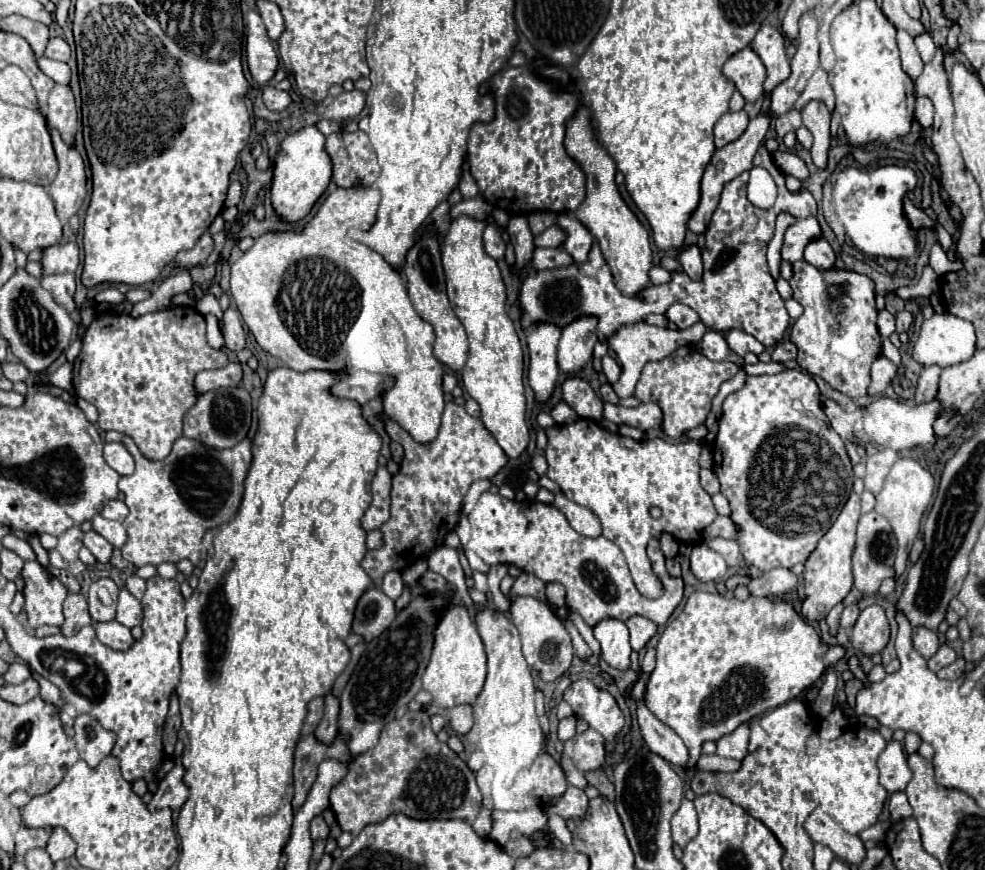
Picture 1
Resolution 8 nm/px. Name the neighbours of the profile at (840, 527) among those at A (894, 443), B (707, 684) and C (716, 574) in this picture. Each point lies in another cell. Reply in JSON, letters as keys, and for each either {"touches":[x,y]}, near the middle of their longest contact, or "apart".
{"A":"apart","B":{"touches":[806,619]},"C":"apart"}

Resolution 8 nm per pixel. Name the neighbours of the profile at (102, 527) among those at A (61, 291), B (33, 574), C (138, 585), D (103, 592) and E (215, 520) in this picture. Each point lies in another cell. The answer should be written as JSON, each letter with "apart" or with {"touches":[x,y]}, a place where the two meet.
{"A":"apart","B":"apart","C":"apart","D":"apart","E":{"touches":[127,535]}}

